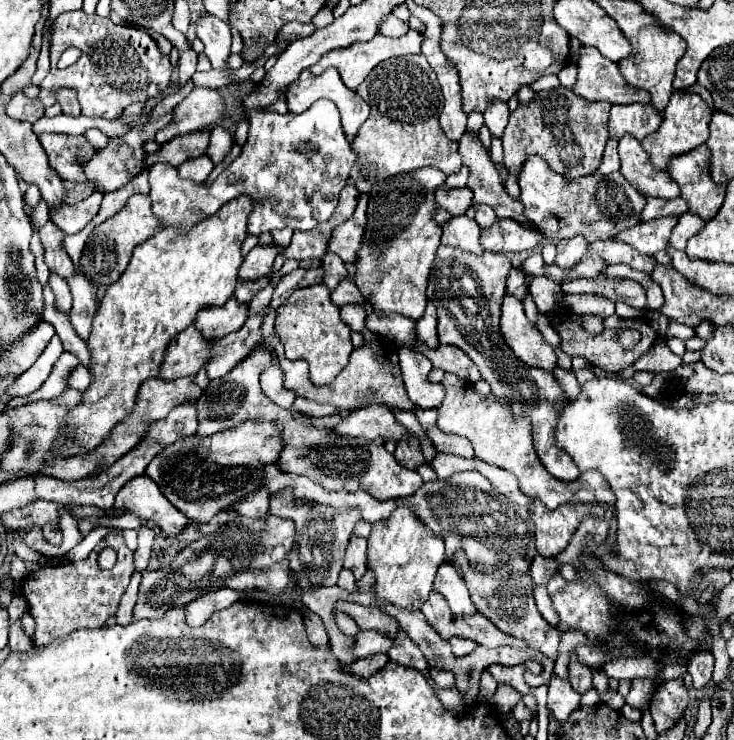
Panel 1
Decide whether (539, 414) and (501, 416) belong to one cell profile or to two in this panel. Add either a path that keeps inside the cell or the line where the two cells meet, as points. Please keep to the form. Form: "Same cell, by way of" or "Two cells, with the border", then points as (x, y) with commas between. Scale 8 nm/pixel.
Two cells, with the border (492, 394), (497, 399), (508, 399), (511, 413), (516, 418), (526, 416), (526, 418), (530, 419), (532, 423), (532, 438), (534, 438), (533, 442)

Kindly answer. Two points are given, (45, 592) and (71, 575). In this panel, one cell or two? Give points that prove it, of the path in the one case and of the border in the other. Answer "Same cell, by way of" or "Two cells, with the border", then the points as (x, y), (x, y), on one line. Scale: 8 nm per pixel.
Same cell, by way of (63, 587)

